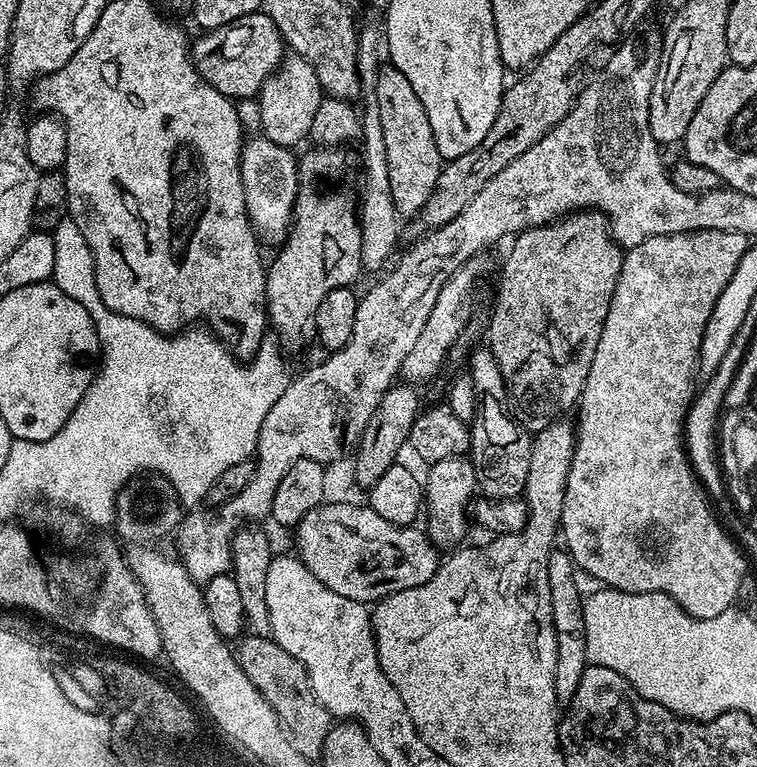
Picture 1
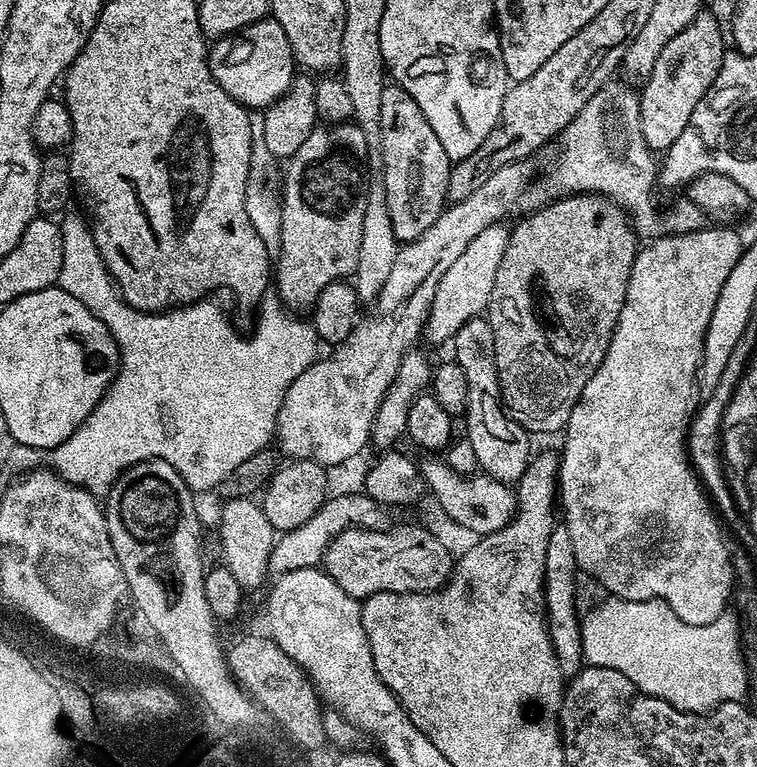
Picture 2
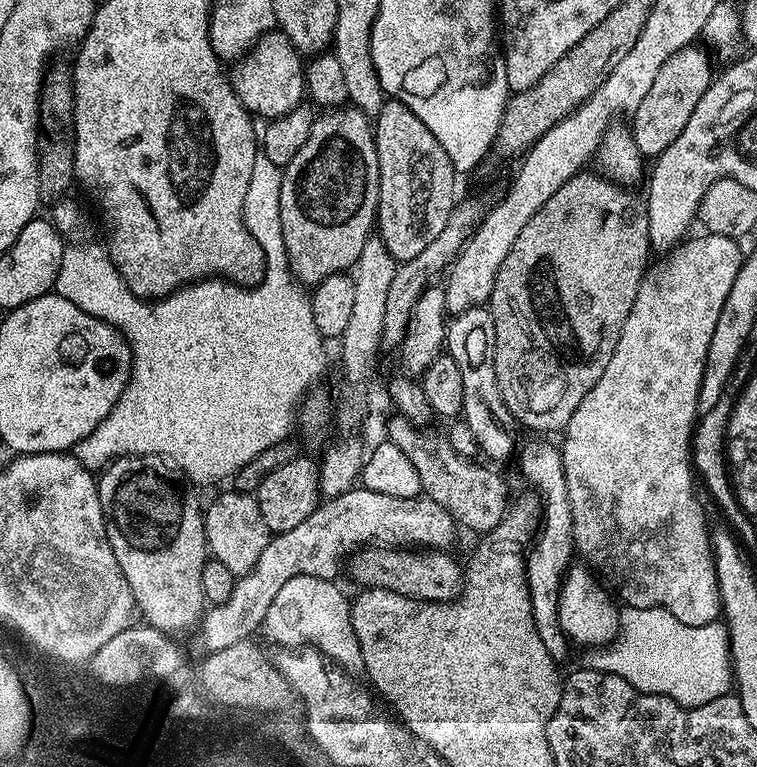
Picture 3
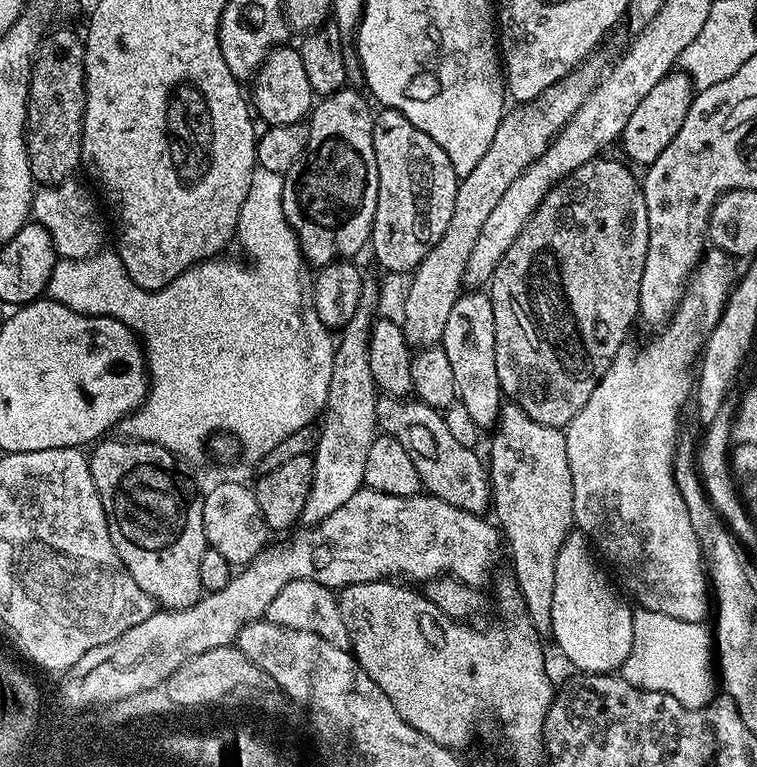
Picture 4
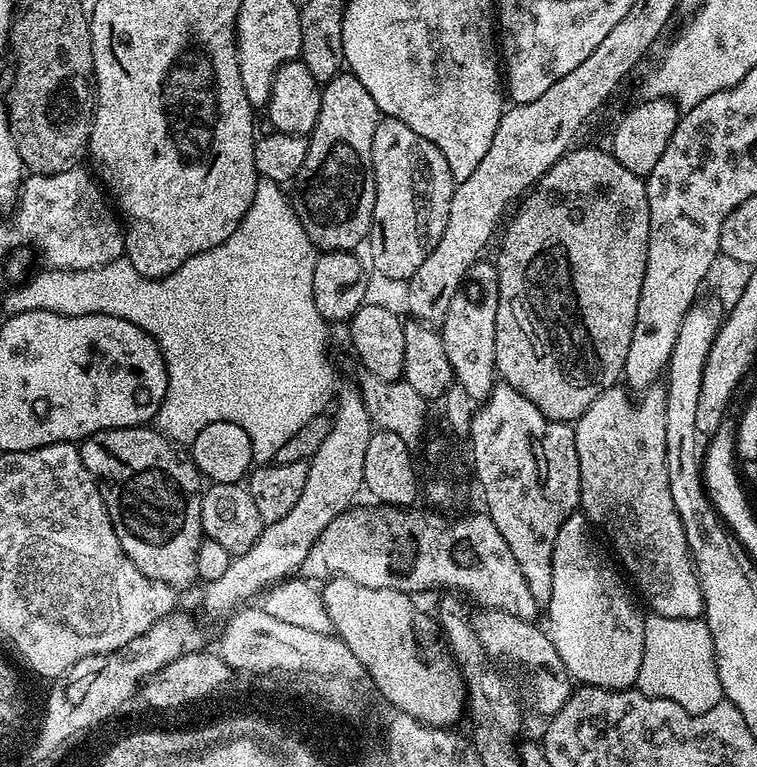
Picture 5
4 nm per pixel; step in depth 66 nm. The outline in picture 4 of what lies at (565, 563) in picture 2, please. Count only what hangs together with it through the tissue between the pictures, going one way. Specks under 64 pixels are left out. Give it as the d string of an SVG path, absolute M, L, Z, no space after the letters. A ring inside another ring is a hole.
M511 402L501 407L500 419L492 434L488 456L486 452L486 467L488 481L492 484L491 507L494 512L496 508L494 520L502 529L507 547L508 544L512 547L514 583L524 599L524 611L537 632L548 634L552 630L550 610L554 606L554 562L558 562L558 550L574 528L574 482L570 478L570 458L566 458L566 438L561 429L534 422L534 418Z

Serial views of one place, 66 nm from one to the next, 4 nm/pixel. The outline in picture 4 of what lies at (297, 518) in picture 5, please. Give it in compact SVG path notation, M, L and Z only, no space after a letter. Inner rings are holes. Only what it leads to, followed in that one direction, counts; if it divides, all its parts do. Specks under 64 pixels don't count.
M366 280L358 308L350 322L341 329L336 344L330 390L327 392L327 402L322 413L323 428L321 426L317 435L316 449L312 455L310 492L300 519L306 526L316 525L330 516L364 486L366 457L378 435L378 389L373 380L369 358L369 332L376 321L377 306L378 286L372 280Z

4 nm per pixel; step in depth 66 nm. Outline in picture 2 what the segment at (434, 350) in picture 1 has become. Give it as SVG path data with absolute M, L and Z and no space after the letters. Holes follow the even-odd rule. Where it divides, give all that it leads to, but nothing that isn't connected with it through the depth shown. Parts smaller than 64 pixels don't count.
M501 222L486 226L466 250L462 250L462 255L457 258L442 274L438 286L434 290L434 302L428 311L428 318L424 322L422 336L432 344L444 344L455 337L466 322L470 322L474 316L484 316L488 311L490 294L494 290L494 278L498 274L498 265L502 262L502 254L506 254L506 246L510 228L507 223Z

